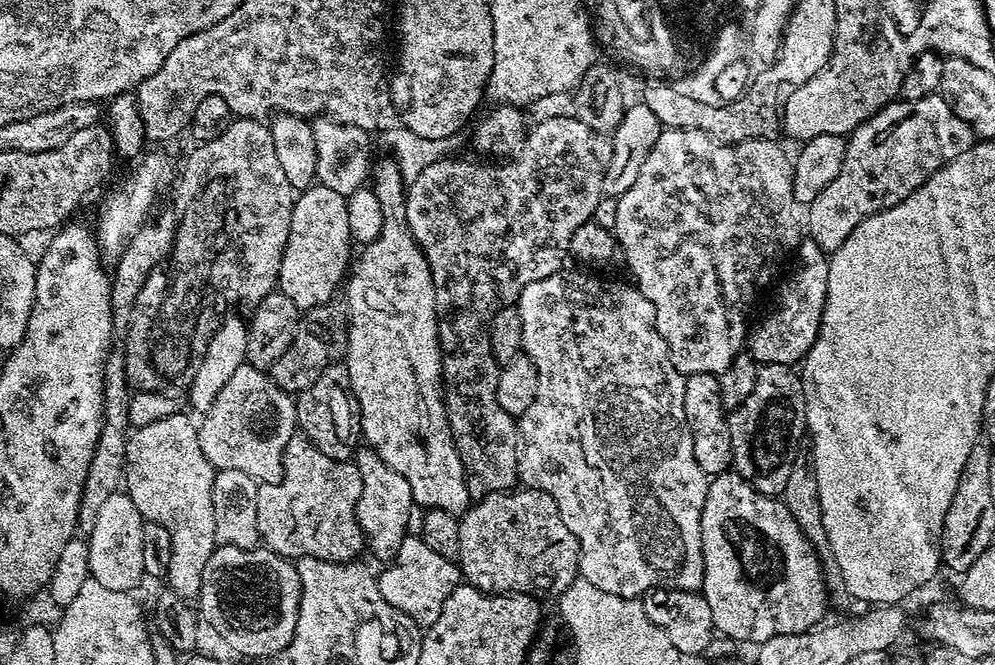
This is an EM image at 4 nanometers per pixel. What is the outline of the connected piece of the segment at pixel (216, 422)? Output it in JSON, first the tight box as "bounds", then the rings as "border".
{"bounds":[198,362,298,484],"border":[[[245,362],[234,370],[230,382],[218,390],[218,396],[210,406],[208,412],[203,413],[199,421],[198,431],[202,454],[212,463],[216,470],[242,470],[242,474],[250,474],[260,484],[277,484],[284,477],[282,466],[282,454],[286,442],[292,436],[297,435],[298,425],[296,422],[296,402],[289,393],[281,390],[273,382],[271,375],[263,368],[255,368]]]}

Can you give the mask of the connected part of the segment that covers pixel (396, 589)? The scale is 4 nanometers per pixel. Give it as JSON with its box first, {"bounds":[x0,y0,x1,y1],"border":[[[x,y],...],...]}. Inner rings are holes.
{"bounds":[379,535,462,629],"border":[[[419,535],[405,536],[402,546],[398,546],[393,560],[383,565],[384,573],[379,573],[382,598],[390,602],[402,616],[419,624],[421,629],[428,629],[438,622],[438,614],[442,614],[442,606],[446,606],[446,598],[454,594],[454,590],[462,583],[460,565],[455,559],[444,558],[437,551],[430,550]]]}

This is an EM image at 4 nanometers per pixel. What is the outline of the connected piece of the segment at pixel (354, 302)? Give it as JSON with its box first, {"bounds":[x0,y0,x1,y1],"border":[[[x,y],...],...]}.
{"bounds":[346,159,470,518],"border":[[[377,159],[370,172],[370,180],[374,185],[374,191],[378,198],[378,206],[382,208],[382,218],[384,219],[382,234],[378,234],[378,238],[374,238],[374,242],[363,245],[359,249],[360,257],[358,257],[358,252],[354,263],[351,265],[350,275],[346,280],[346,289],[348,288],[348,300],[346,299],[348,310],[348,351],[346,353],[346,367],[348,377],[350,378],[350,386],[352,387],[352,398],[356,402],[356,411],[360,413],[360,434],[363,443],[367,447],[375,450],[378,458],[382,458],[382,462],[386,462],[386,466],[390,466],[390,470],[398,470],[398,474],[402,474],[402,478],[406,478],[406,482],[410,484],[413,505],[420,507],[421,504],[421,509],[424,510],[441,508],[441,510],[451,512],[455,517],[459,518],[470,507],[470,493],[468,490],[468,478],[465,476],[464,467],[462,466],[462,458],[458,454],[456,444],[452,440],[452,431],[448,425],[448,415],[444,409],[445,393],[442,391],[441,345],[437,339],[435,341],[430,340],[432,336],[432,318],[434,322],[434,315],[438,310],[436,307],[436,291],[434,290],[430,266],[424,257],[424,252],[421,250],[420,245],[417,244],[416,239],[413,238],[412,231],[409,230],[408,223],[406,222],[406,206],[404,205],[406,185],[400,173],[400,167],[396,165],[395,159],[387,159],[380,161]]]}

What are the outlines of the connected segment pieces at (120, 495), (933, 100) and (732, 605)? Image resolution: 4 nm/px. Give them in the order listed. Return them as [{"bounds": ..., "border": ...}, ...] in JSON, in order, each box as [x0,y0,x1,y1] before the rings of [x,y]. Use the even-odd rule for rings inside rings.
[{"bounds":[87,491,146,593],"border":[[[123,491],[115,492],[98,510],[98,518],[87,537],[91,579],[102,582],[110,590],[131,593],[139,580],[145,579],[142,566],[142,530],[146,521],[138,506]]]},{"bounds":[807,96,973,253],"border":[[[943,96],[893,100],[847,137],[845,160],[838,176],[807,205],[807,235],[825,253],[836,252],[865,216],[902,202],[943,164],[970,150],[973,143],[972,128],[954,114]]]},{"bounds":[702,470,829,646],"border":[[[735,470],[723,472],[721,476],[713,476],[708,481],[706,502],[702,506],[702,558],[704,559],[702,595],[710,604],[713,626],[719,635],[729,636],[734,642],[749,640],[752,646],[759,646],[766,643],[770,638],[782,634],[810,632],[825,619],[825,617],[823,618],[824,611],[829,611],[828,591],[824,589],[823,570],[820,567],[820,562],[817,560],[817,555],[811,545],[808,544],[806,534],[802,532],[798,522],[794,520],[793,514],[790,514],[790,510],[784,505],[783,499],[767,496],[758,490],[754,490],[754,486],[750,486],[750,482],[742,479]]]}]

